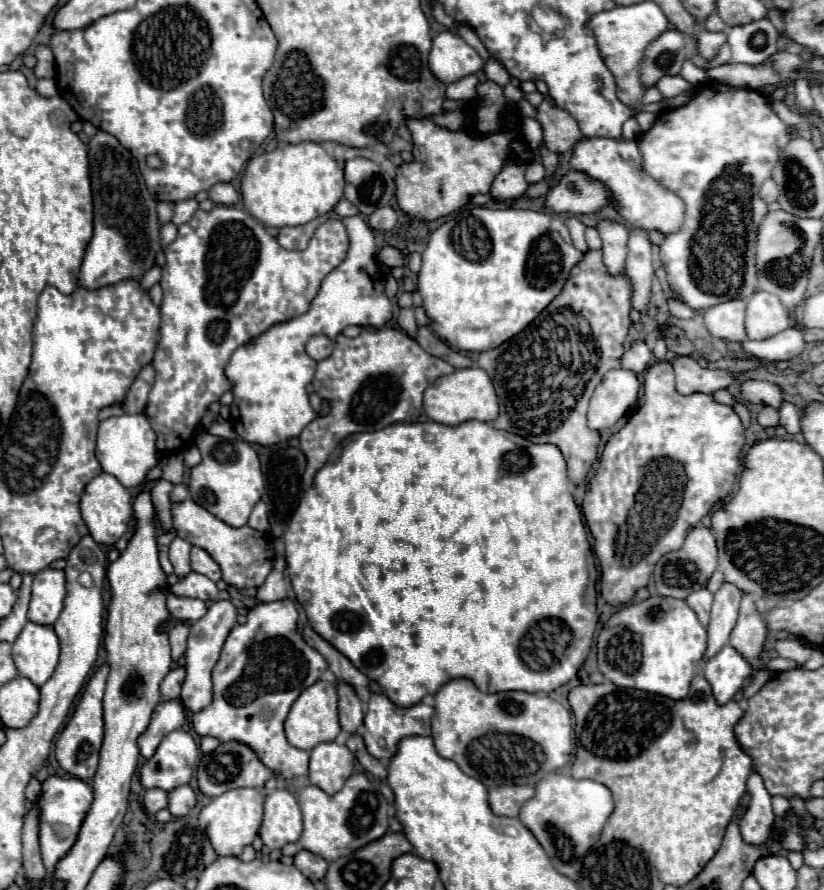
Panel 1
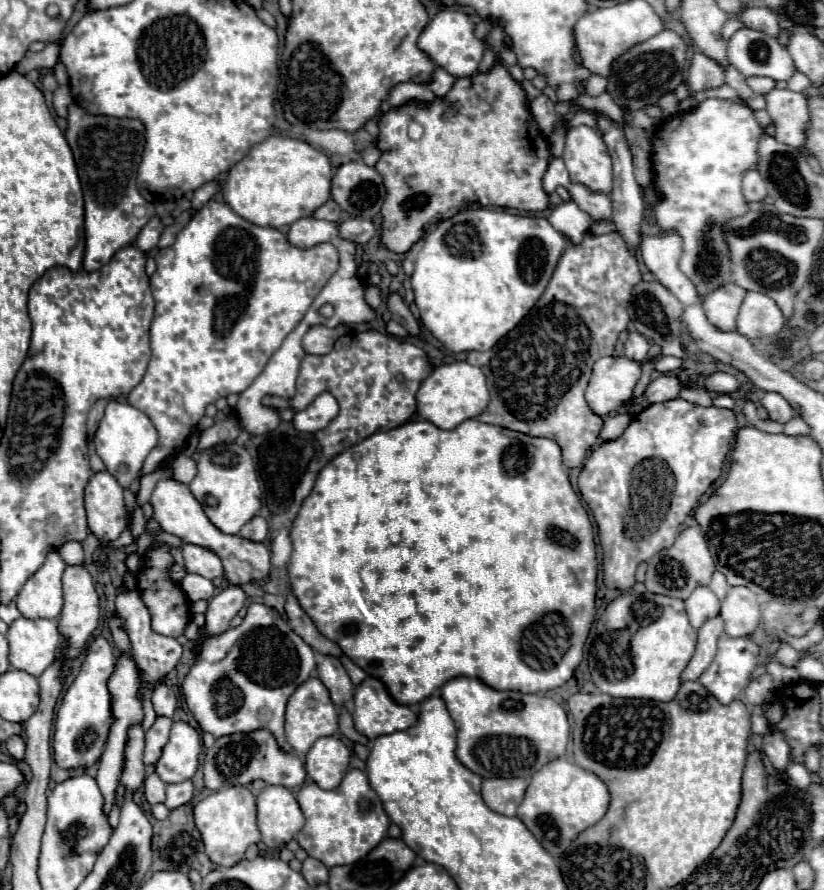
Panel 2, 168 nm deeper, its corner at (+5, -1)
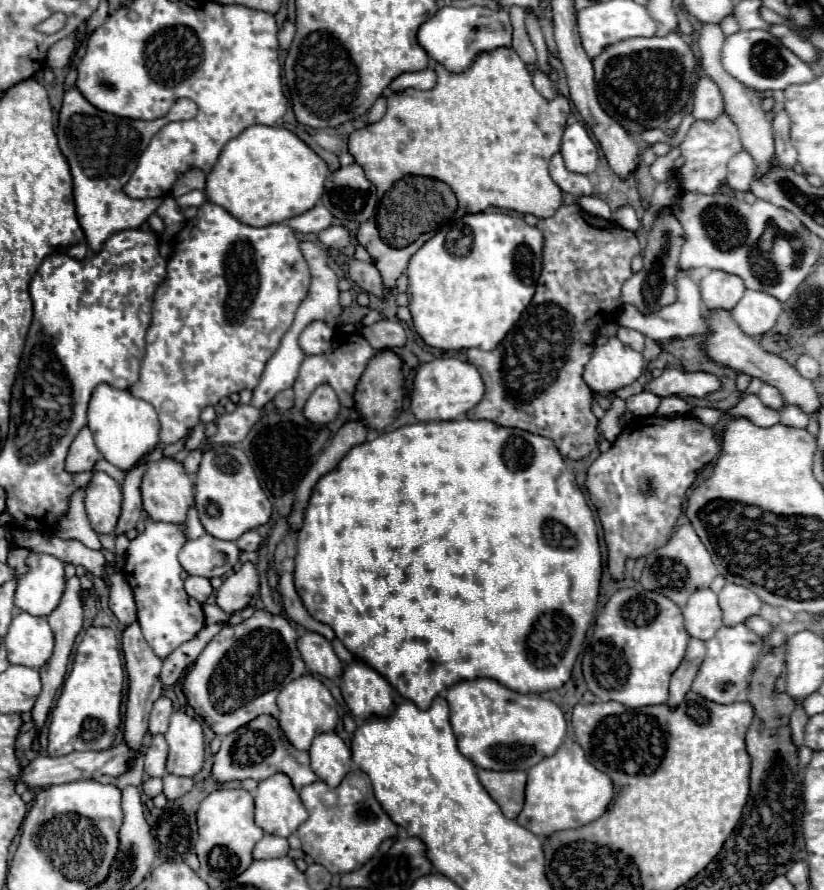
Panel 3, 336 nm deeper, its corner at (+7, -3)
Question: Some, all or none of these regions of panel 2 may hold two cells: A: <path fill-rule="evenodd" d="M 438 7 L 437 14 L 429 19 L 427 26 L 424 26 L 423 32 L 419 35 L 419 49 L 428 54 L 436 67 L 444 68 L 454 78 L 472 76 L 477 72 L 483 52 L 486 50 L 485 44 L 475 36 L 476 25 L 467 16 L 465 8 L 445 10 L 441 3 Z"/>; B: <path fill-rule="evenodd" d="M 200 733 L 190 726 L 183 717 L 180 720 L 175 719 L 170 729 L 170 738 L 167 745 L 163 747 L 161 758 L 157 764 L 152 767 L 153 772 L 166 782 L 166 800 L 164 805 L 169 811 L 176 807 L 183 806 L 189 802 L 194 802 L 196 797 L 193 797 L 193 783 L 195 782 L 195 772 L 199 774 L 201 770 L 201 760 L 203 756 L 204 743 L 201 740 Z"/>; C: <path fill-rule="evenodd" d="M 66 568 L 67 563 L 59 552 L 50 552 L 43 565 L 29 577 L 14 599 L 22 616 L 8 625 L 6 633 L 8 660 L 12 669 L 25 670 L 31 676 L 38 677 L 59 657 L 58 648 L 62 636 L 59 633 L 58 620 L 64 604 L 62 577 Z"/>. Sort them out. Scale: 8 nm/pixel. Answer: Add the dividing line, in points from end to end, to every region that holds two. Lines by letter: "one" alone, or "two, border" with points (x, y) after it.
A: one
B: two, border (194, 780), (190, 778), (166, 783)
C: two, border (22, 616), (29, 618), (55, 618), (57, 620)

